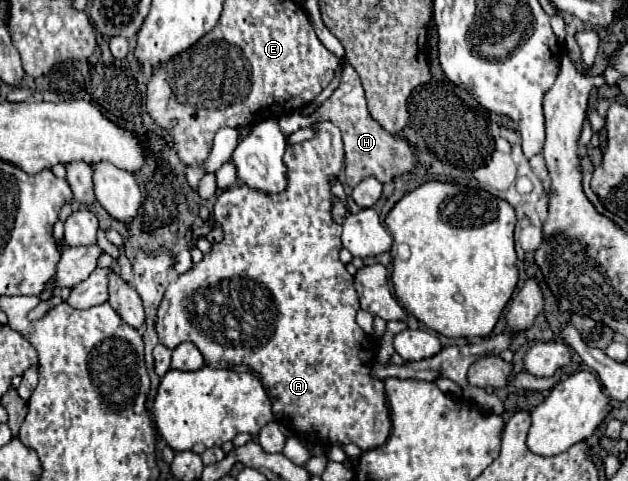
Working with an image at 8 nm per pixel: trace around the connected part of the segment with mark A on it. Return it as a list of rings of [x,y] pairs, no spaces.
[[[325,121],[325,123],[317,123],[313,125],[317,129],[317,137],[311,141],[303,141],[297,145],[287,145],[285,151],[285,165],[289,171],[289,187],[287,191],[283,191],[281,195],[261,195],[261,191],[253,191],[251,187],[245,185],[235,185],[227,191],[223,191],[219,195],[219,199],[213,205],[213,219],[221,225],[223,229],[223,239],[219,243],[213,243],[211,251],[203,255],[203,259],[193,265],[187,273],[179,275],[177,281],[173,281],[167,291],[165,297],[161,301],[161,307],[157,311],[157,335],[159,341],[165,343],[167,347],[177,347],[181,343],[193,343],[205,357],[205,365],[213,367],[213,369],[229,369],[233,365],[249,365],[253,371],[259,373],[261,377],[261,385],[265,387],[267,395],[271,397],[273,403],[273,415],[277,421],[285,423],[293,435],[303,437],[307,443],[311,445],[327,445],[327,447],[341,447],[347,443],[355,443],[359,445],[363,451],[367,449],[375,449],[381,447],[389,433],[391,433],[391,415],[387,409],[387,399],[385,399],[385,391],[383,391],[383,381],[371,375],[371,365],[377,357],[377,347],[379,347],[379,339],[367,335],[355,321],[355,315],[359,311],[359,299],[353,287],[353,275],[345,269],[345,265],[339,259],[339,251],[341,251],[341,225],[337,225],[331,217],[331,209],[335,203],[335,195],[331,191],[333,179],[339,175],[341,167],[343,167],[343,141],[341,141],[341,131]]]

